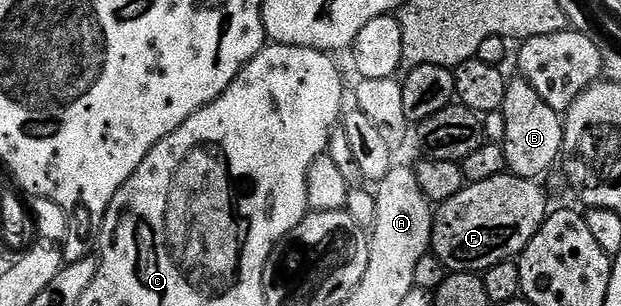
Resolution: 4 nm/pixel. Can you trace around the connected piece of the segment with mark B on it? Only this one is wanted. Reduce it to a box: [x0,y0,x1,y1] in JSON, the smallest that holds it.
[501,78,565,180]

